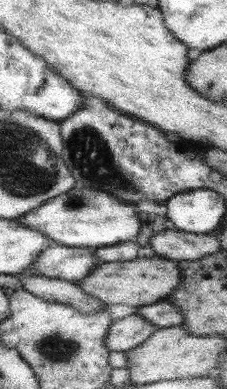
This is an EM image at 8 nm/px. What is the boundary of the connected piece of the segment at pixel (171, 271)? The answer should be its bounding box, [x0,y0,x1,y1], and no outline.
[75,257,180,306]

